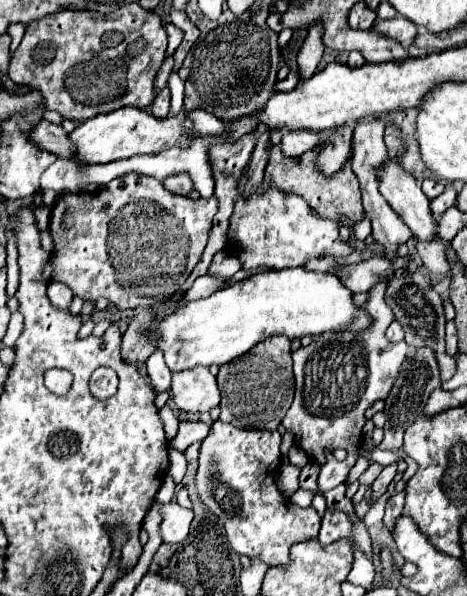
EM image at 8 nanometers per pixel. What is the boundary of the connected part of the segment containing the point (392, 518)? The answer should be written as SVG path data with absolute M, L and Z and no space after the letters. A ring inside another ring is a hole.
M401 492L401 494L395 494L395 496L393 496L393 498L387 502L383 524L385 524L385 526L391 530L391 534L393 534L393 528L395 528L395 522L397 522L397 518L401 516L403 504L405 504L405 492Z

